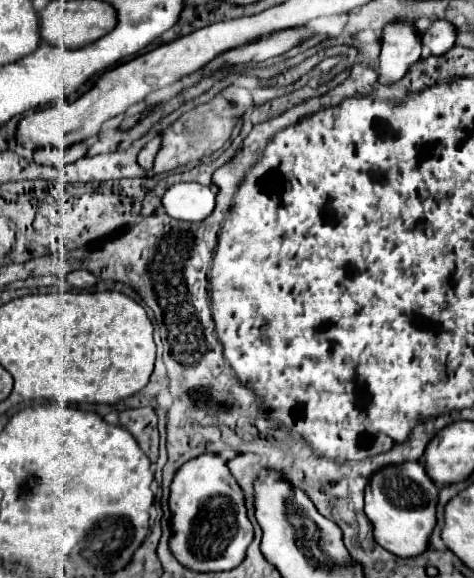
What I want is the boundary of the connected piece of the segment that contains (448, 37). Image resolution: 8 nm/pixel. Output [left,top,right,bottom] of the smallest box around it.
[421,21,457,55]

